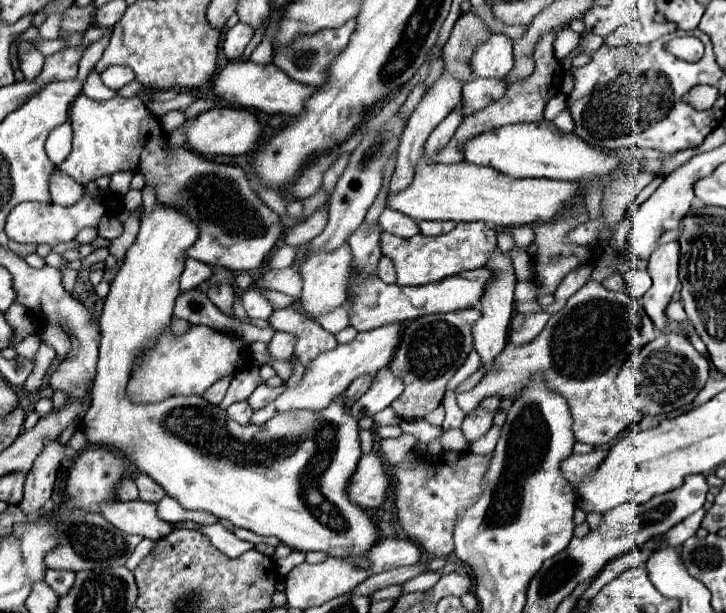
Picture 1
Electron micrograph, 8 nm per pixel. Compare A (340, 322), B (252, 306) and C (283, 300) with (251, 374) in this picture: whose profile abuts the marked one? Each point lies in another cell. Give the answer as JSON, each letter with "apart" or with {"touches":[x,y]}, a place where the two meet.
{"A":"apart","B":"apart","C":"apart"}

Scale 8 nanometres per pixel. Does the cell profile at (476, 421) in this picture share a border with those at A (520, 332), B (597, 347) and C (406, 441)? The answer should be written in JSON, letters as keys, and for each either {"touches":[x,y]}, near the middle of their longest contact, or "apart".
{"A":"apart","B":{"touches":[471,411]},"C":"apart"}

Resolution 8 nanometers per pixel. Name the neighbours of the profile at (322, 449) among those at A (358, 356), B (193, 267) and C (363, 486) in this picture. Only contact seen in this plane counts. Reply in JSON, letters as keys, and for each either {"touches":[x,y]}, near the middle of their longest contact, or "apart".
{"A":{"touches":[296,410]},"B":{"touches":[181,274]},"C":{"touches":[347,488]}}

